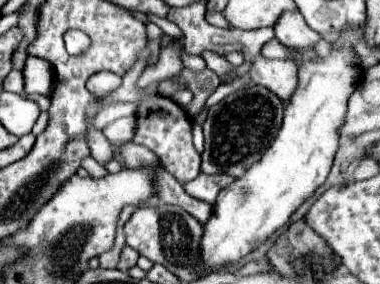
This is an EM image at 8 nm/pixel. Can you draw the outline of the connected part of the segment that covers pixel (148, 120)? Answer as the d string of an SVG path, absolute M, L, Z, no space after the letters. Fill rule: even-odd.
M149 46L143 48L139 52L139 60L137 64L133 66L133 70L127 74L127 78L123 80L123 84L112 92L105 102L101 102L101 107L104 108L105 104L111 104L113 102L137 102L137 130L135 130L135 136L133 136L133 142L137 144L143 144L147 146L149 150L153 150L159 160L165 164L165 168L181 182L189 182L193 180L197 174L199 174L199 164L201 164L201 156L197 154L197 150L193 148L193 142L191 142L191 118L185 114L185 110L179 106L179 104L173 104L171 98L165 98L165 96L159 96L159 94L153 94L153 96L145 96L141 88L137 88L137 78L141 76L141 72L147 68L147 58L149 58Z

